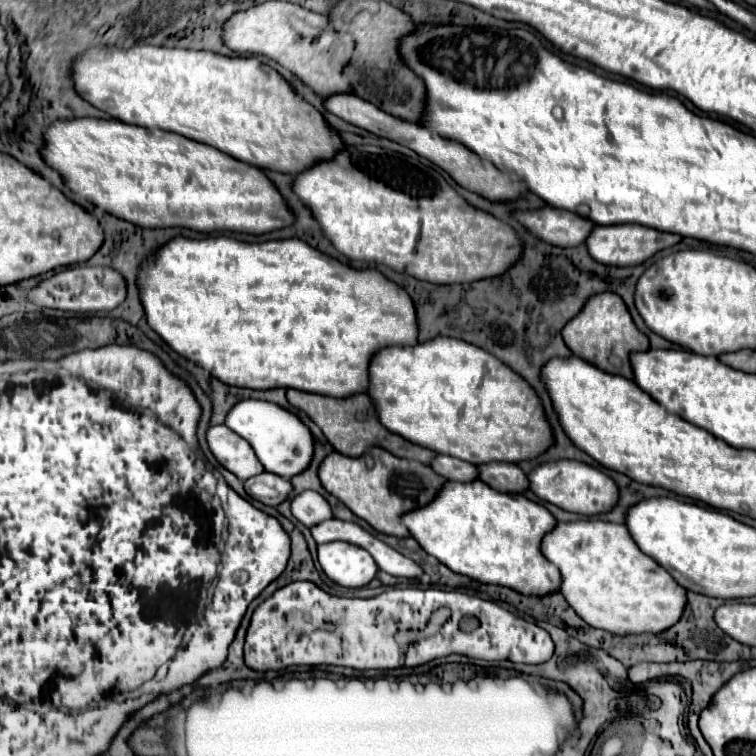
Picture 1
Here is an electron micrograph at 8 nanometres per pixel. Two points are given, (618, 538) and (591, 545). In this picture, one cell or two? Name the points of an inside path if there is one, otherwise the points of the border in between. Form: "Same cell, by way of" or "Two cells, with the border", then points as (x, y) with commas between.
Same cell, by way of (604, 551)

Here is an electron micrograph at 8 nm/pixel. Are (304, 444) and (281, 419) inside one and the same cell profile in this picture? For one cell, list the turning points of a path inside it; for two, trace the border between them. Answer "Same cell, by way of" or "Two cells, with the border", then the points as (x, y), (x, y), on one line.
Same cell, by way of (294, 434)

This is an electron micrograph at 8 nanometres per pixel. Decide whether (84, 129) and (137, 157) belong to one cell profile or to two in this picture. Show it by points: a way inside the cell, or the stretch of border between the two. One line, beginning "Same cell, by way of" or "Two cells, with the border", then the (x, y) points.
Same cell, by way of (85, 141), (126, 153)

